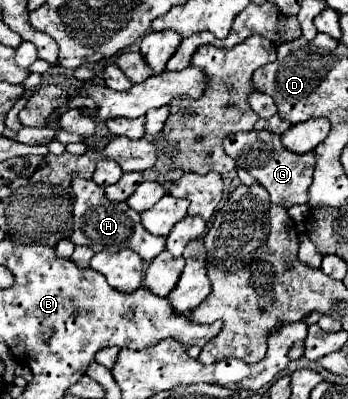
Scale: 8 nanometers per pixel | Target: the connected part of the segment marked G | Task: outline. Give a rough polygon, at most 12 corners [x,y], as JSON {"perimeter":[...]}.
{"perimeter":[[271,131],[233,133],[225,153],[285,209],[309,201],[315,153]]}

